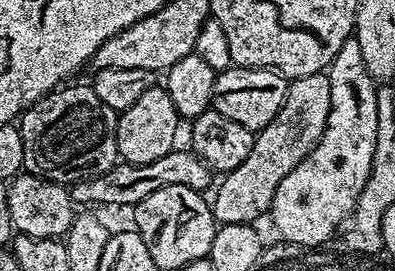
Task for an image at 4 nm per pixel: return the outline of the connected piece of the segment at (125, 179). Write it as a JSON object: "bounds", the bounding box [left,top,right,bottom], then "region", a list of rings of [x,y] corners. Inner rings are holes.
{"bounds":[69,150,215,206],"region":[[[174,150],[163,154],[163,158],[155,158],[155,162],[146,164],[126,164],[119,162],[107,170],[107,174],[93,176],[89,180],[80,180],[69,188],[69,197],[77,206],[96,206],[98,204],[136,206],[147,198],[147,194],[155,194],[155,190],[163,190],[163,186],[187,186],[187,190],[204,193],[209,183],[212,185],[215,173],[208,168],[192,150]]]}

